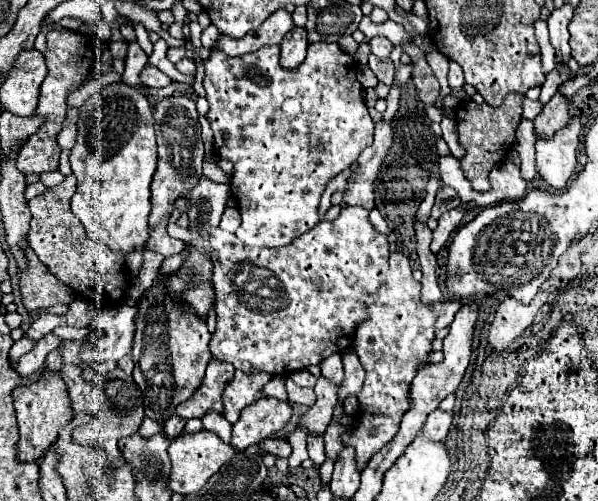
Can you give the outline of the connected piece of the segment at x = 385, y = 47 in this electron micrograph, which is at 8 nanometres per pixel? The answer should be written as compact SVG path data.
M373 37L369 41L369 45L371 45L371 53L377 55L377 57L381 57L381 59L387 59L389 53L391 53L391 49L393 49L393 43L389 39L383 39L383 37Z

